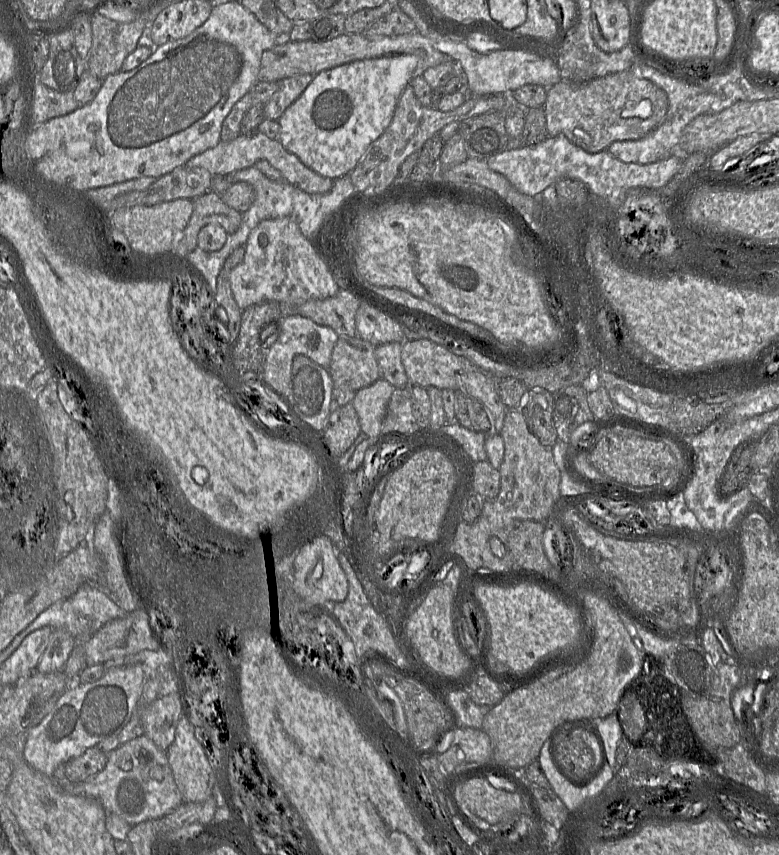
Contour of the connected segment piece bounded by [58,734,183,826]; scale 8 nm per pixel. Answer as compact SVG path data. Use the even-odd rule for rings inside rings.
M144 734L126 740L109 753L105 768L93 778L58 785L71 794L98 800L106 814L117 814L131 826L162 818L183 802L166 751L161 750Z

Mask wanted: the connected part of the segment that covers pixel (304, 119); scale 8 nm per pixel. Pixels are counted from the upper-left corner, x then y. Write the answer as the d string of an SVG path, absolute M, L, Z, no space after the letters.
M412 54L390 55L378 58L356 60L333 67L331 69L323 70L314 76L313 80L309 83L302 94L284 111L281 117L277 120L280 126L278 140L286 150L296 155L304 165L322 177L336 180L344 175L349 175L350 172L356 167L360 159L364 156L371 143L374 142L389 126L400 95L406 86L410 84L411 79L417 73L420 73L420 59L418 56Z

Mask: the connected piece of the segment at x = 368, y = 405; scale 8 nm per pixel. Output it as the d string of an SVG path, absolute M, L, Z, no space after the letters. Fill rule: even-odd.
M380 377L368 387L356 391L352 404L358 416L361 432L368 438L377 440L381 434L382 422L394 389L388 381Z

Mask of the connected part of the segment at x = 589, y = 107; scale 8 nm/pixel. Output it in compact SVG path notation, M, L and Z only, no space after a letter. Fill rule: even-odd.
M628 69L588 82L561 79L547 88L543 109L548 137L563 135L584 151L598 153L615 141L638 140L648 135L664 121L668 106L664 90Z

